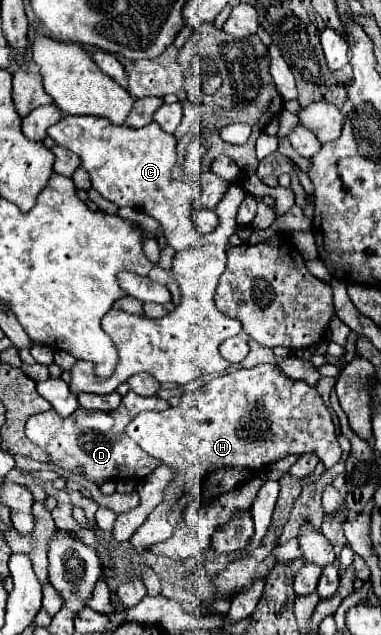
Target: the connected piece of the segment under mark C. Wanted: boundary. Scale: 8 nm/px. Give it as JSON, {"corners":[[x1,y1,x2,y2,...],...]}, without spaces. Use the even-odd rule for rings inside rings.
{"corners":[[66,115,48,129,48,135,62,147,82,159,82,167,90,173,92,187,118,207,134,207,160,221,164,237,174,251,196,247,200,235,192,225,192,203,200,197,200,185,194,181,174,181,172,167,176,163,176,139,162,131,158,123,140,129,114,125,106,117]]}

